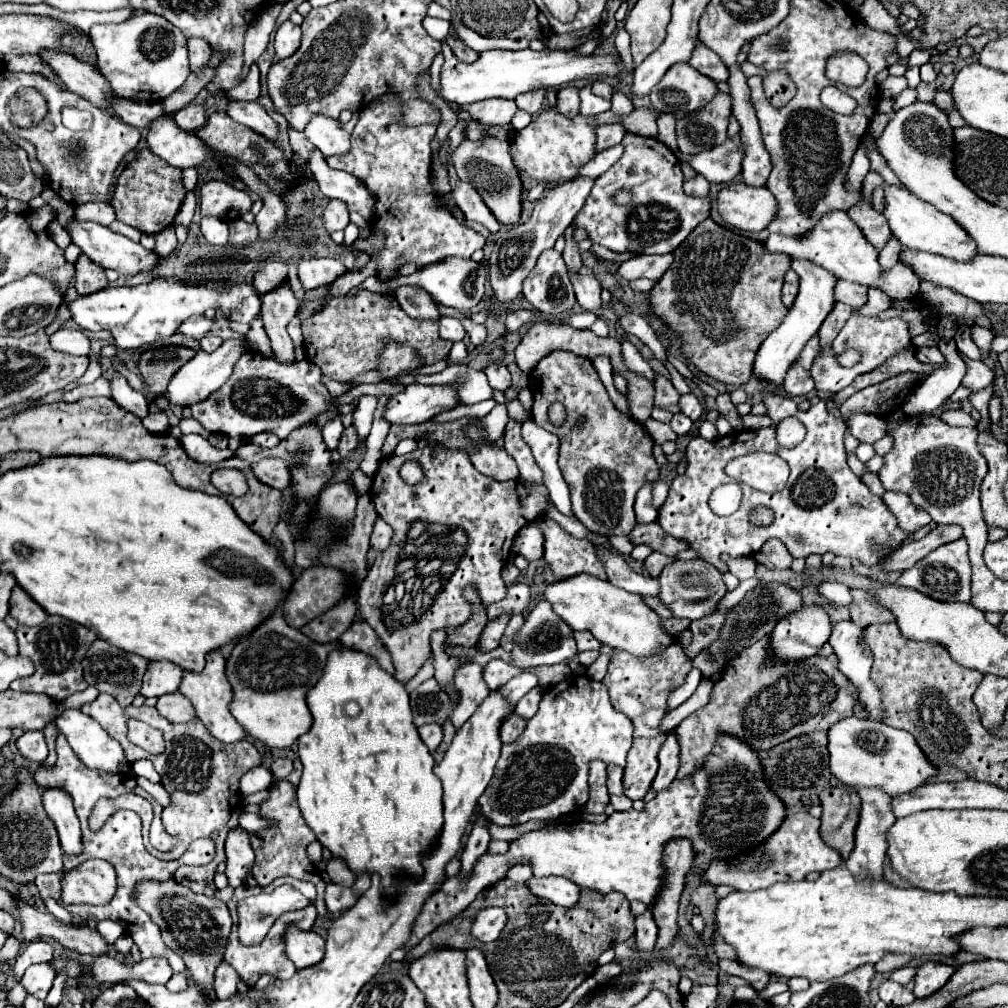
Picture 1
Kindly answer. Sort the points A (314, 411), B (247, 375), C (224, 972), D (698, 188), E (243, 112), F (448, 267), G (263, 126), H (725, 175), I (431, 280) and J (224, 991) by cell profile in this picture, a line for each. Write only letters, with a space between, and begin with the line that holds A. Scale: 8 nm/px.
A B
C J
D
E G
F I
H

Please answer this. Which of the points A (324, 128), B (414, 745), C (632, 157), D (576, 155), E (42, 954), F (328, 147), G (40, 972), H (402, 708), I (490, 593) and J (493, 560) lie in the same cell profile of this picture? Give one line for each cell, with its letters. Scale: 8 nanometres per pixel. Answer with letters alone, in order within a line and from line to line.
A F
B H
C
D
E
G
I J

